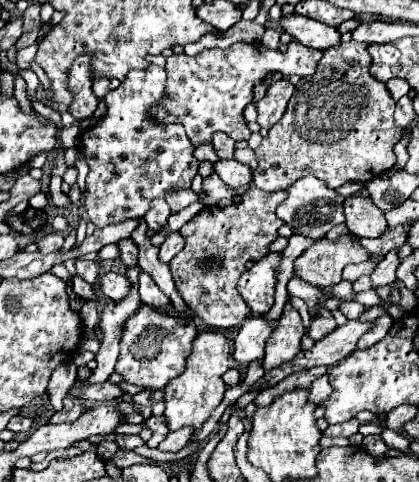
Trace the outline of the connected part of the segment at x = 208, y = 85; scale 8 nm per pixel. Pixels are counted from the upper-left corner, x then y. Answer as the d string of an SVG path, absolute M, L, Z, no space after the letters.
M292 40L288 44L286 52L280 50L268 50L264 44L256 42L256 44L232 44L230 48L210 48L200 52L198 56L190 58L186 54L172 54L170 58L166 58L166 72L168 72L168 96L170 100L166 100L164 104L156 106L156 120L164 118L168 122L180 122L186 128L188 138L192 140L194 146L202 144L202 142L210 142L212 134L222 130L226 132L232 140L248 140L250 136L250 128L248 122L244 120L244 106L252 102L252 88L256 82L260 82L268 72L282 72L284 76L290 74L298 74L298 76L312 76L316 72L316 66L320 62L322 54L316 52L314 48L306 48L302 44L298 44L298 40Z

